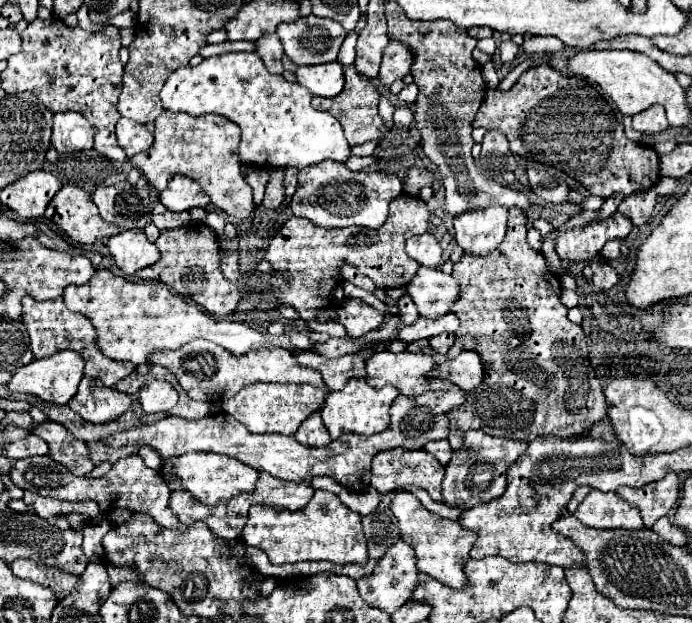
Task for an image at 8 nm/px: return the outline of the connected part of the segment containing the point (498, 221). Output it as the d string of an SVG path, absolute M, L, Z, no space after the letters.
M490 202L486 208L468 210L454 218L454 238L470 254L492 252L506 234L508 208Z

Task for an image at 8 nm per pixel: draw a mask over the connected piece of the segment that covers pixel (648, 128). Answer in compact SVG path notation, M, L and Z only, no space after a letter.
M652 106L632 118L632 128L642 134L656 134L668 128L668 120L662 106Z

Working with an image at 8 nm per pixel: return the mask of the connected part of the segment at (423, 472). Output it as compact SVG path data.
M396 448L396 450L380 452L372 460L372 486L380 494L388 494L388 492L392 492L392 490L396 490L400 486L414 484L414 486L426 490L432 496L432 500L440 502L442 500L442 492L440 492L442 478L444 478L444 466L432 454L428 454L426 450L402 450L402 448Z

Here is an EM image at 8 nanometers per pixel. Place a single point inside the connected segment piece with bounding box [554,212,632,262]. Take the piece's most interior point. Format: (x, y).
(584, 243)

